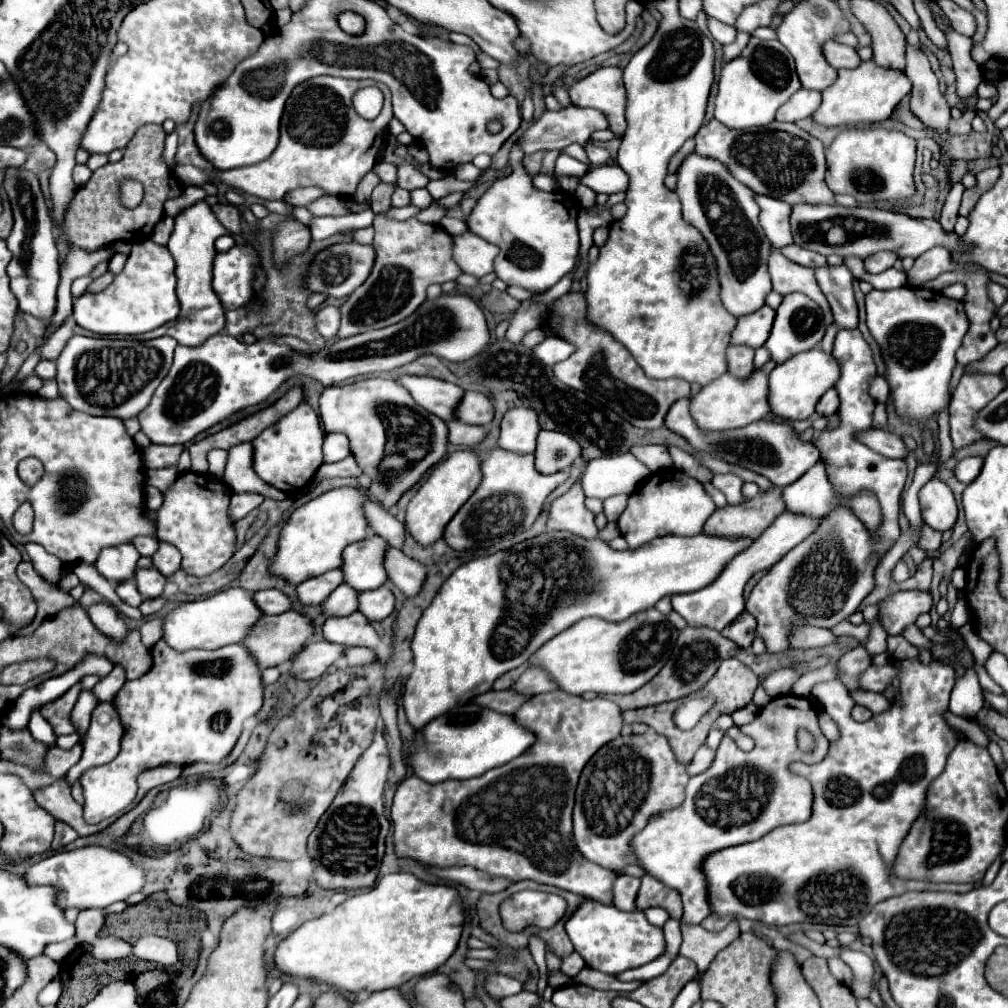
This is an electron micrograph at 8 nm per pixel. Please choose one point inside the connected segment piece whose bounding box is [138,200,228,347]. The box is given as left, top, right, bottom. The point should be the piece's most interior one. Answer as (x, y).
(192, 244)

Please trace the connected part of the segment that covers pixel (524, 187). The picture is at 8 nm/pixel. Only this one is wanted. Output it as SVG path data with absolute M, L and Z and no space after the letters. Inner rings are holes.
M515 143L509 162L514 162L512 173L498 179L476 203L468 217L468 227L476 235L500 247L494 261L496 277L506 285L518 285L532 293L544 293L556 285L566 273L570 273L578 259L578 203L572 193L566 191L538 191L532 187L532 177L526 175L520 160L524 156ZM532 251L532 265L526 261L526 253Z

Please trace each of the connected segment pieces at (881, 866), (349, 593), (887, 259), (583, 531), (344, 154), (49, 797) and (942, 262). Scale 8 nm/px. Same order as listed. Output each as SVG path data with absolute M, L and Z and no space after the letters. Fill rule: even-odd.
M901 661L901 668L898 670L894 665L884 665L884 667L878 667L878 665L872 665L866 673L864 673L864 679L862 679L862 687L866 687L868 691L875 693L882 693L886 688L886 685L899 674L900 677L900 691L902 691L902 705L892 705L886 713L880 713L880 715L874 715L870 721L866 723L858 723L851 717L851 710L854 706L853 699L849 696L847 689L839 680L833 680L828 682L822 682L816 684L811 693L814 697L823 704L824 711L838 723L840 727L840 739L836 743L830 745L830 751L826 755L824 761L820 761L818 765L808 765L808 767L796 767L792 765L792 771L798 771L800 775L804 775L806 779L810 779L812 783L812 789L814 789L814 811L812 811L812 817L810 821L806 823L798 823L798 825L784 825L784 827L778 827L778 829L772 829L770 833L766 833L762 839L758 841L752 841L752 843L744 843L744 845L736 845L736 847L728 847L724 851L718 851L716 855L710 855L706 861L704 861L704 873L706 873L706 879L708 879L708 891L710 891L710 899L712 899L712 913L714 915L720 915L720 917L746 917L746 919L752 919L752 921L762 921L766 925L788 925L788 923L824 923L824 925L856 925L856 917L860 915L866 915L870 913L870 909L888 899L888 897L894 897L894 895L902 895L906 891L914 889L916 891L950 891L950 892L936 892L936 893L968 893L972 889L976 889L977 885L971 884L954 884L954 883L926 883L926 881L908 881L908 879L900 879L894 875L894 857L898 853L898 847L900 843L904 841L904 837L908 835L912 823L922 815L924 807L926 807L926 791L930 787L930 783L944 771L944 765L946 765L946 759L950 755L950 751L954 749L954 745L958 743L958 737L956 737L956 731L944 721L942 713L948 709L948 695L954 687L954 669L946 663L940 663L940 661L932 661L930 665L922 665L920 661Z
M342 583L324 601L324 615L348 615L358 609L358 591Z
M880 251L876 255L870 255L864 259L864 267L868 273L882 273L886 269L890 269L894 265L894 261L898 259L896 251Z
M574 483L566 493L552 499L546 525L550 531L568 531L582 539L598 537L594 515L584 507L584 491L578 483Z
M314 77L300 83L286 101L286 109L280 123L280 141L274 153L258 165L238 167L230 171L204 171L192 165L176 165L174 175L182 185L206 185L214 179L228 187L256 195L260 199L282 199L296 187L322 187L330 195L350 197L356 191L360 179L378 163L378 151L388 129L392 115L390 91L378 83L384 93L384 107L372 121L362 119L352 107L352 95L376 81L354 81L342 77ZM378 137L378 143L374 143Z
M66 777L58 779L56 783L36 789L34 791L34 799L40 807L44 807L56 821L64 821L70 825L78 835L92 835L98 833L102 829L106 829L106 821L98 823L98 825L88 825L83 818L83 808L74 801L70 795L70 785L66 781Z
M932 247L930 251L926 251L920 257L916 257L914 267L910 271L906 271L908 285L922 287L924 283L936 279L940 273L954 271L954 269L960 269L960 267L964 267L964 265L952 263L950 251L946 247Z

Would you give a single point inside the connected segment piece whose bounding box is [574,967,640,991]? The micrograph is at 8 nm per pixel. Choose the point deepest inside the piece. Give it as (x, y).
(596, 979)

